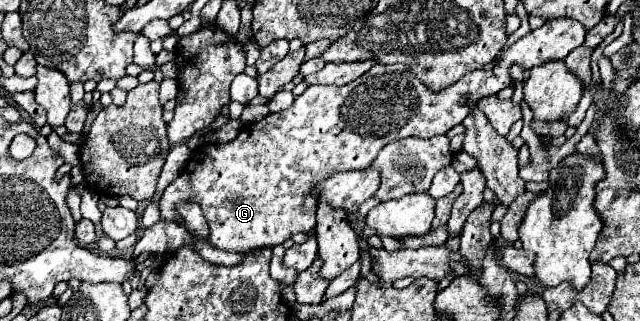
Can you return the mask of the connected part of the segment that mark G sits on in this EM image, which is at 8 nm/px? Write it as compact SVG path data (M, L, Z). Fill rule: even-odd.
M558 18L546 22L542 28L532 30L524 38L514 42L502 56L500 64L496 64L492 70L468 72L468 76L442 92L430 92L404 64L374 64L368 72L364 72L364 76L356 78L346 86L308 86L304 94L294 98L294 104L288 110L268 114L264 120L254 124L244 124L244 128L232 142L204 142L202 146L198 146L184 172L164 190L160 198L160 220L182 224L176 212L176 204L196 202L200 204L208 222L208 242L214 248L242 254L260 248L274 248L276 244L292 238L292 234L310 232L316 226L316 202L312 202L312 188L320 180L326 180L328 176L344 170L368 168L388 142L408 136L432 138L436 134L446 134L452 126L462 124L464 116L468 116L468 112L472 110L470 104L460 104L460 96L468 96L472 104L478 104L480 98L496 94L498 90L510 86L512 78L508 74L508 68L512 64L520 64L522 68L534 68L546 62L564 60L570 50L582 46L584 36L586 30L572 18Z

